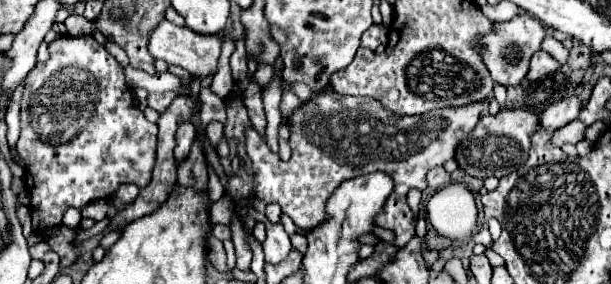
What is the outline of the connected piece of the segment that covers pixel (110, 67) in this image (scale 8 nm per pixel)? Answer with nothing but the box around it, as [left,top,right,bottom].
[18,36,158,234]

